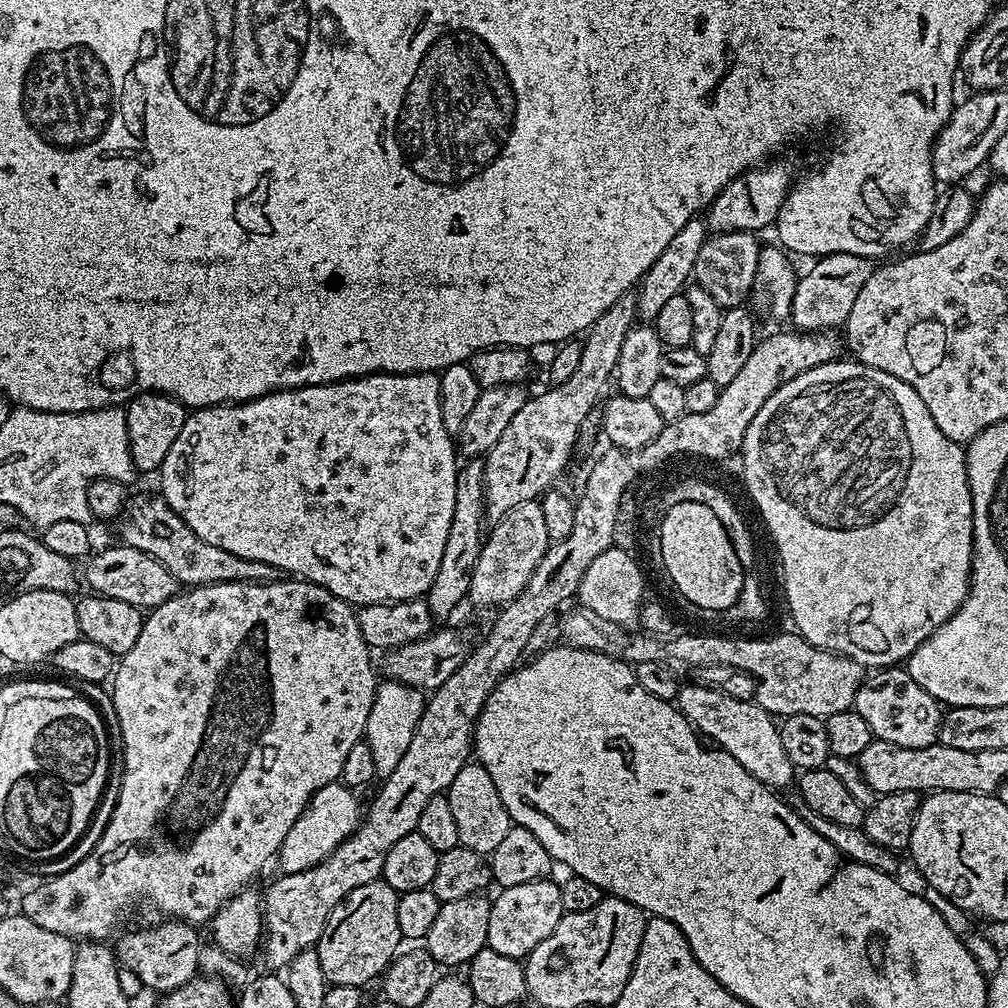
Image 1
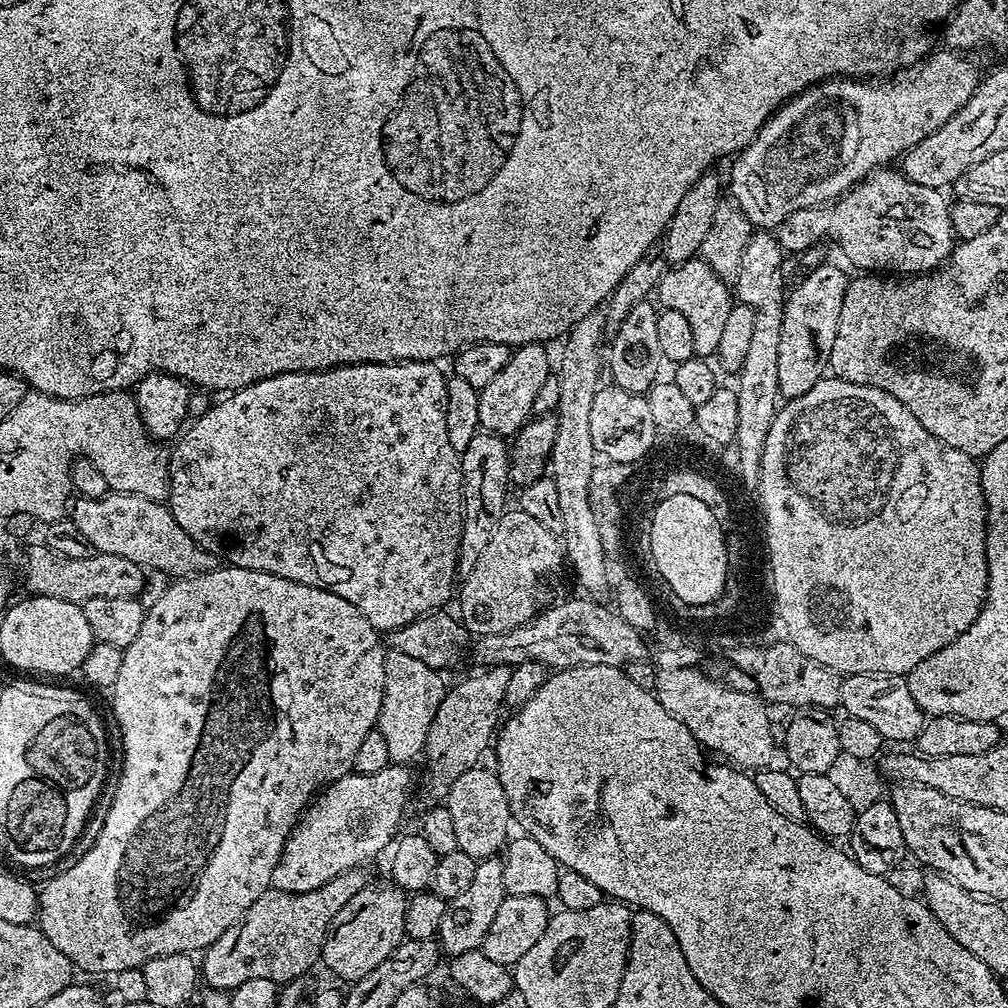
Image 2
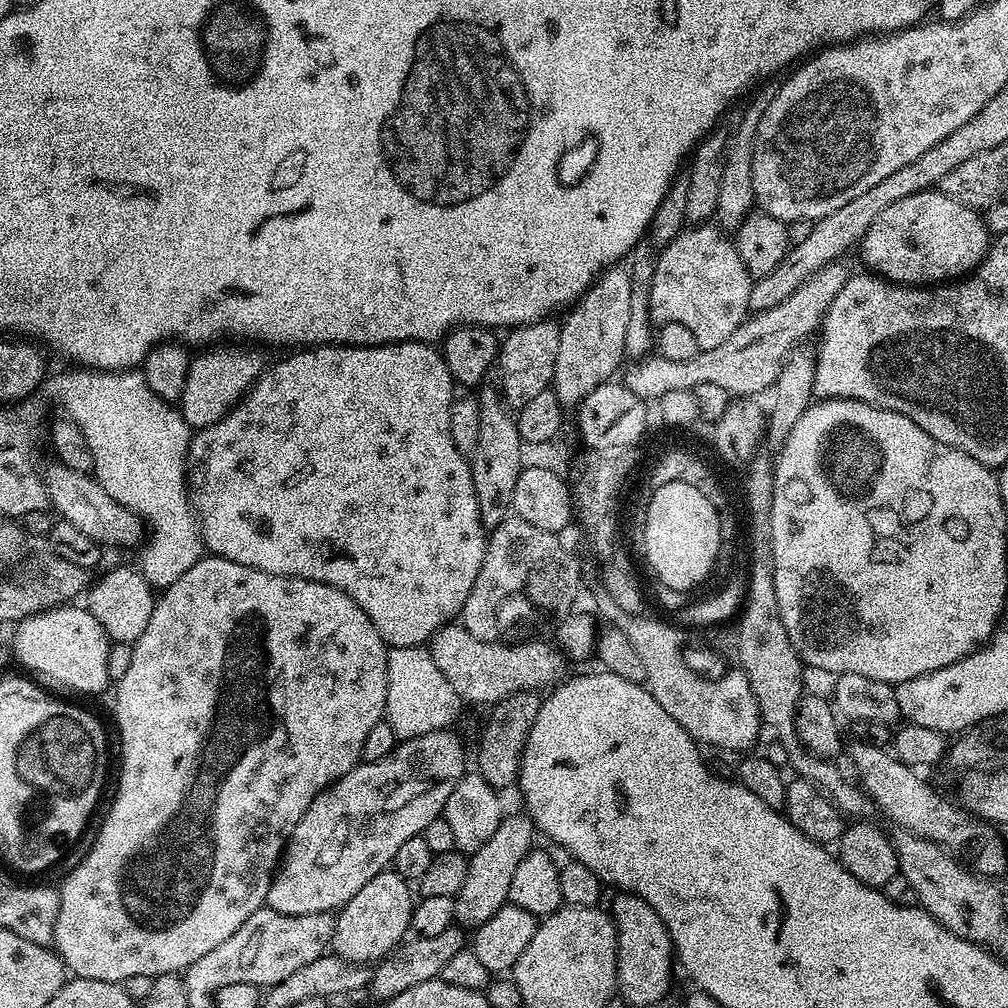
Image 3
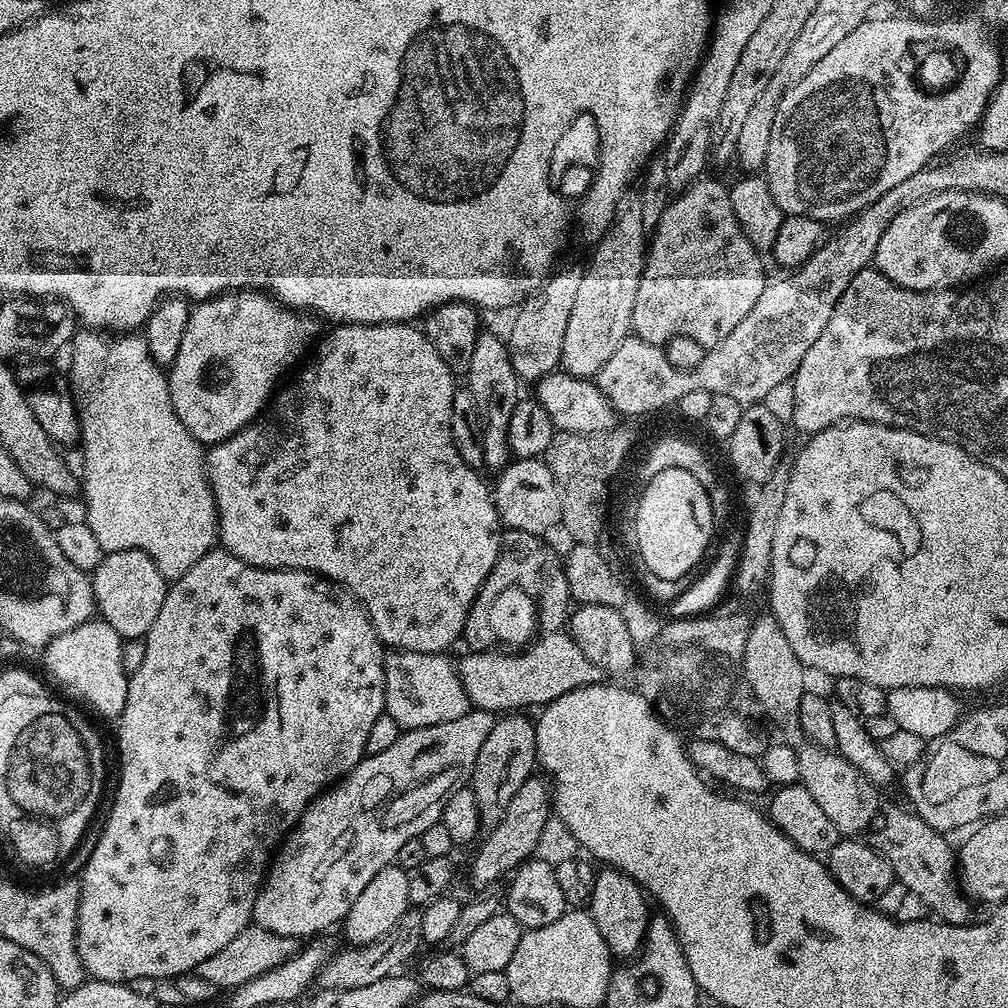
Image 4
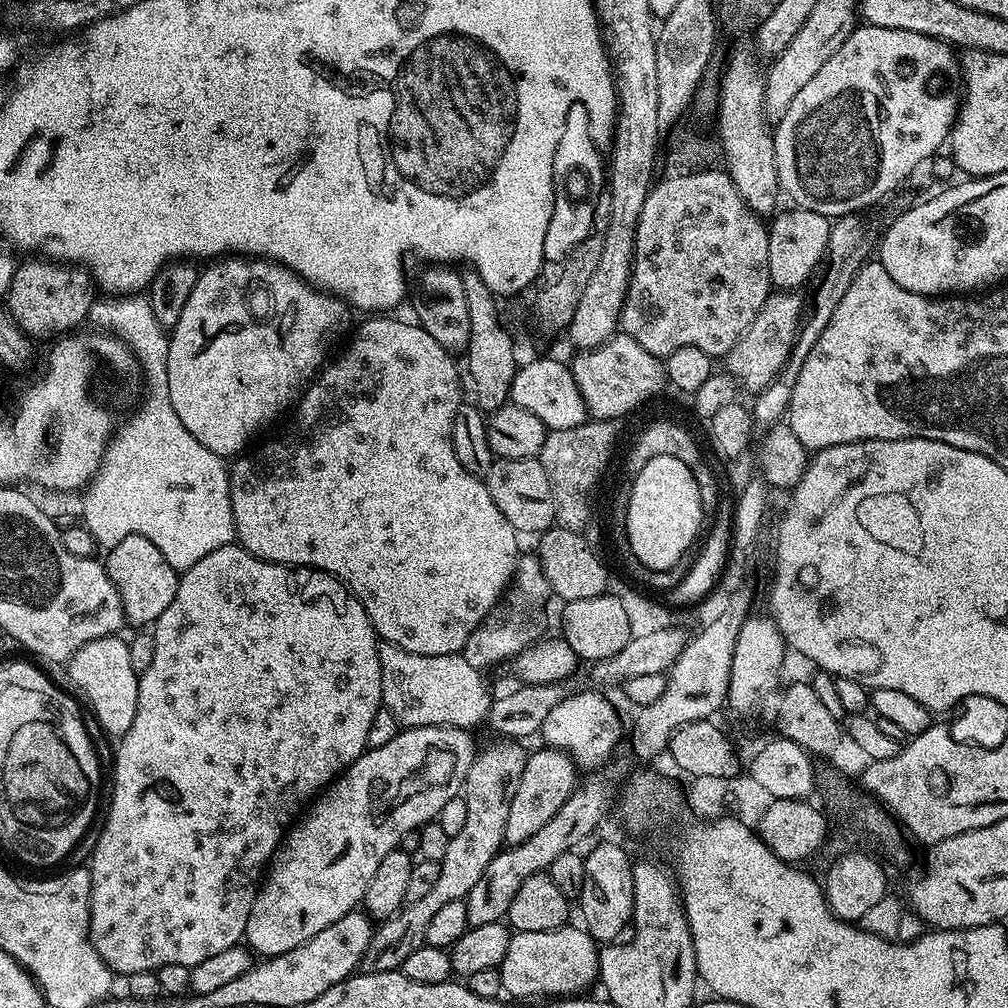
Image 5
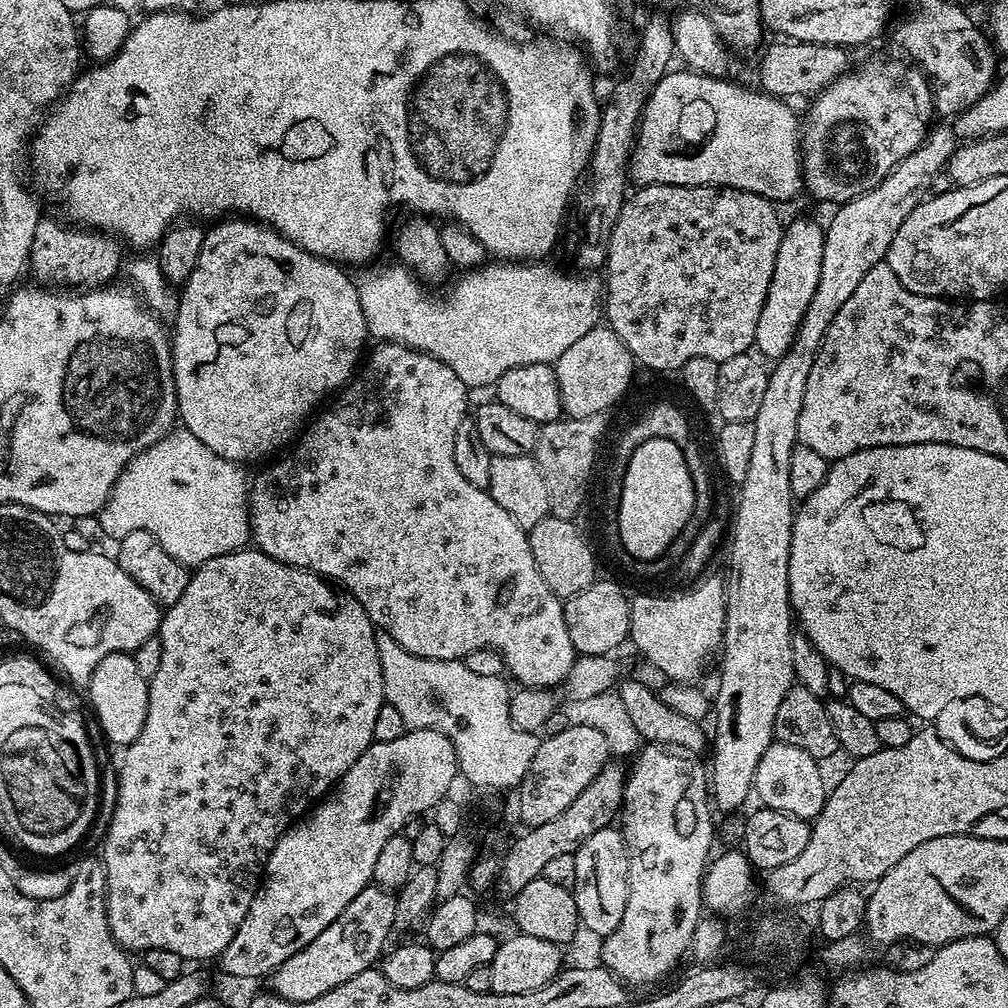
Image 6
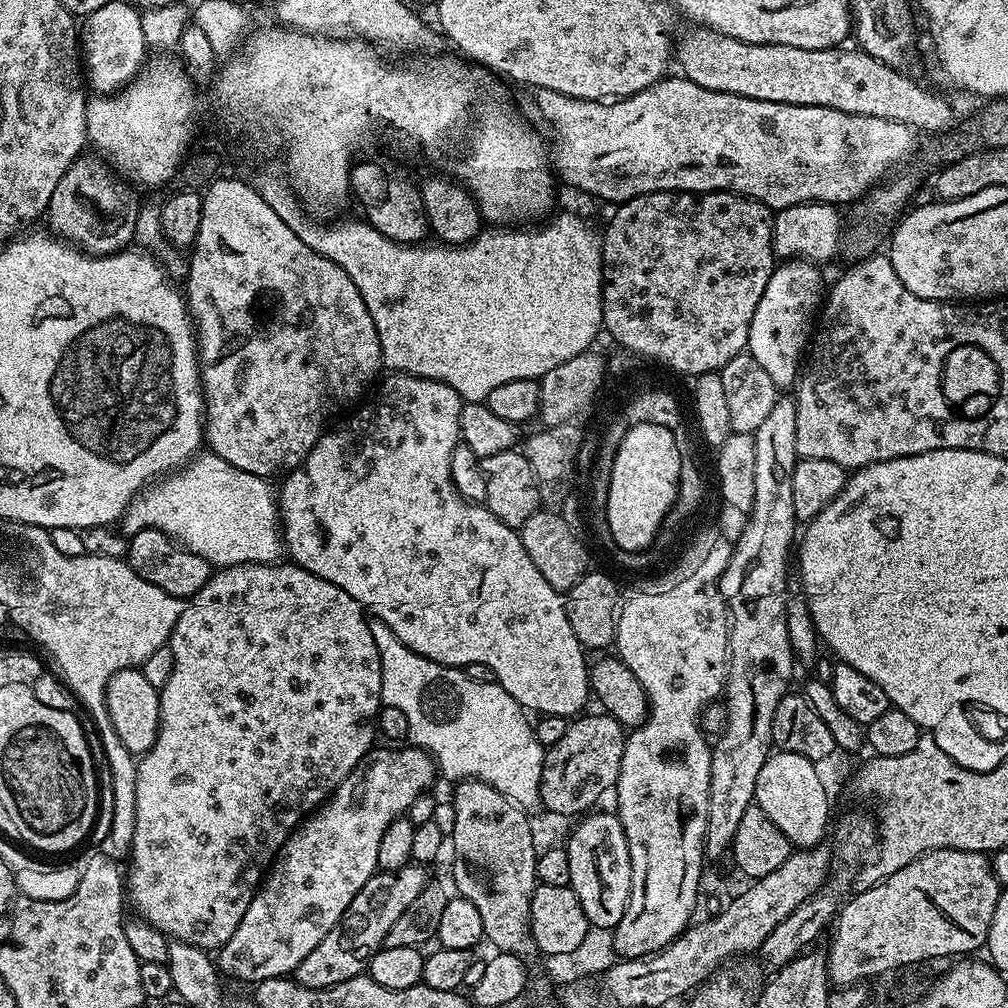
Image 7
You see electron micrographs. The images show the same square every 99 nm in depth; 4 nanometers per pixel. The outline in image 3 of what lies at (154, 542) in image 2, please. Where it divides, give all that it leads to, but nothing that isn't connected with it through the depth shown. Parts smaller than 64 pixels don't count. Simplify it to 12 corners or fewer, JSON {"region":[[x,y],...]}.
{"region":[[43,465],[51,511],[102,546],[132,548],[144,521],[99,480]]}

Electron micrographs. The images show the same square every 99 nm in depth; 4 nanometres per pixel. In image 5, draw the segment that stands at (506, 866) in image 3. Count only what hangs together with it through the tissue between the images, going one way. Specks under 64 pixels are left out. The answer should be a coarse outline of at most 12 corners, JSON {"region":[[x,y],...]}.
{"region":[[540,746],[525,762],[505,845],[526,842],[578,785],[567,752]]}

